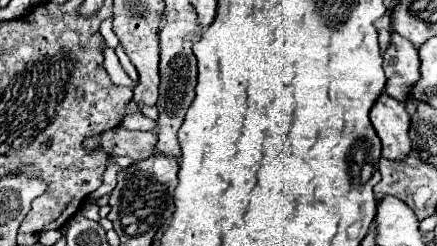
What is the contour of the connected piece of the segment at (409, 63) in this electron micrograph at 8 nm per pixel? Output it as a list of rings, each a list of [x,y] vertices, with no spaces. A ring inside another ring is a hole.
[[[390,27],[390,35],[392,35],[392,43],[382,55],[384,73],[388,79],[384,91],[402,103],[408,103],[408,93],[412,85],[418,81],[418,67],[420,67],[418,51],[408,39],[400,37],[392,27]]]

